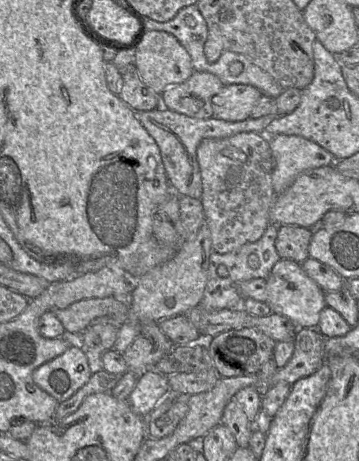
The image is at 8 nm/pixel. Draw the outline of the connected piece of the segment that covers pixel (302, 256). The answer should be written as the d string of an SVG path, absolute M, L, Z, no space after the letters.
M277 225L276 251L281 259L302 264L309 256L313 229L293 225Z

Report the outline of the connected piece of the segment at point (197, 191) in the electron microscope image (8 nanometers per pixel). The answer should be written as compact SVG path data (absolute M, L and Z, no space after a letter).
M133 110L147 132L156 141L165 167L166 175L172 190L179 196L189 196L200 199L202 195L202 179L197 160L197 148L202 140L213 138L223 139L241 132L263 133L270 118L248 118L243 121L229 122L211 117L210 119L195 119L171 110Z

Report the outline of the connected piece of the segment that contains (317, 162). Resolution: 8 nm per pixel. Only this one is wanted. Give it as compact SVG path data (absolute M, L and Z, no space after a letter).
M280 134L268 138L274 157L272 185L276 195L284 192L302 172L336 162L332 153L304 137Z

